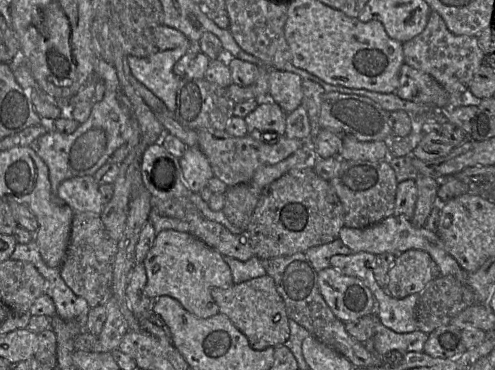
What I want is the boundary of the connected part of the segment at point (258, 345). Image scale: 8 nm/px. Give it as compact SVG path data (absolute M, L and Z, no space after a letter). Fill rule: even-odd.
M265 274L239 284L232 284L227 288L213 288L211 295L219 307L219 312L226 315L247 337L253 349L263 350L281 346L289 338L289 318L285 304L269 275Z

